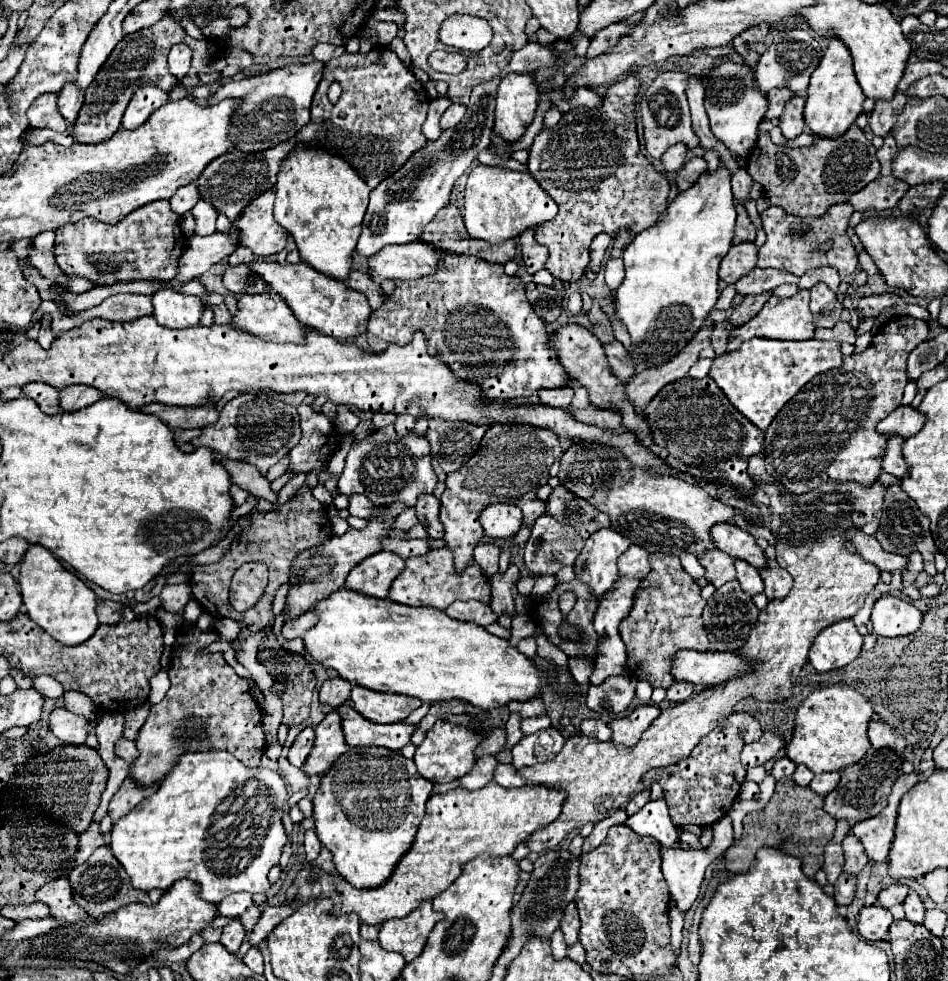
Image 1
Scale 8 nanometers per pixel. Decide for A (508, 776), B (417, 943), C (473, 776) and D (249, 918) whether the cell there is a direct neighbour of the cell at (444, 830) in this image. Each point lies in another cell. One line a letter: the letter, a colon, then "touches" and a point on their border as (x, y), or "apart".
A: touches (508, 786)
B: touches (409, 912)
C: touches (474, 789)
D: touches (256, 923)

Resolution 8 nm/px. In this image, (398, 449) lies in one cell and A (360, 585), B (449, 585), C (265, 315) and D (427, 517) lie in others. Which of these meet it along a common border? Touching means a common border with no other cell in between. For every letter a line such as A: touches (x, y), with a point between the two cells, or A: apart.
A: apart
B: apart
C: apart
D: touches (420, 495)

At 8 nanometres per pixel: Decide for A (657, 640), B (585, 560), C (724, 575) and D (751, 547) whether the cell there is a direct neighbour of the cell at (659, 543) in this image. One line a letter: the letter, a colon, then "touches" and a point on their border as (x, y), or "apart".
A: touches (664, 553)
B: touches (621, 534)
C: touches (705, 553)
D: touches (712, 527)

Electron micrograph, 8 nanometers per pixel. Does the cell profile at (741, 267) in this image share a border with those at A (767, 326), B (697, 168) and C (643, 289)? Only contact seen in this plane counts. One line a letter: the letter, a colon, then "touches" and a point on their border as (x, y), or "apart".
A: apart
B: apart
C: touches (721, 260)

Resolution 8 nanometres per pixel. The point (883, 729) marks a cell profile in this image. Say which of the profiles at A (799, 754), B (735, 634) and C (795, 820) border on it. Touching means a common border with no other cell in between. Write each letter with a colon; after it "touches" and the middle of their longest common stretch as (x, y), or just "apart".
A: touches (867, 732)
B: apart
C: apart

